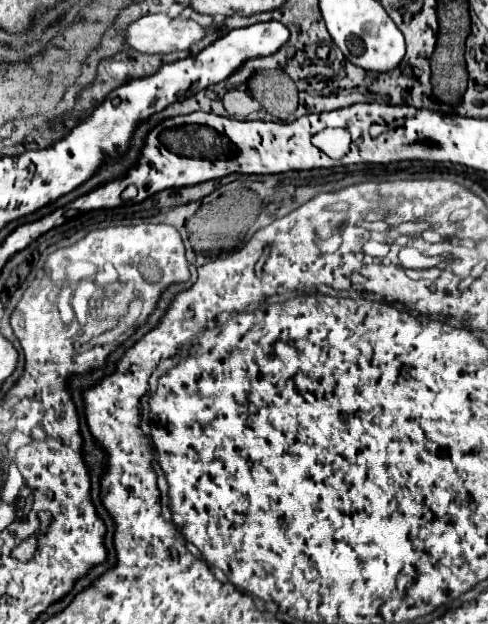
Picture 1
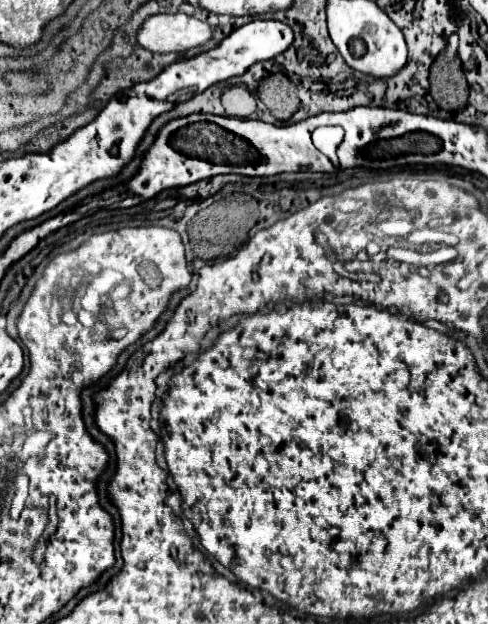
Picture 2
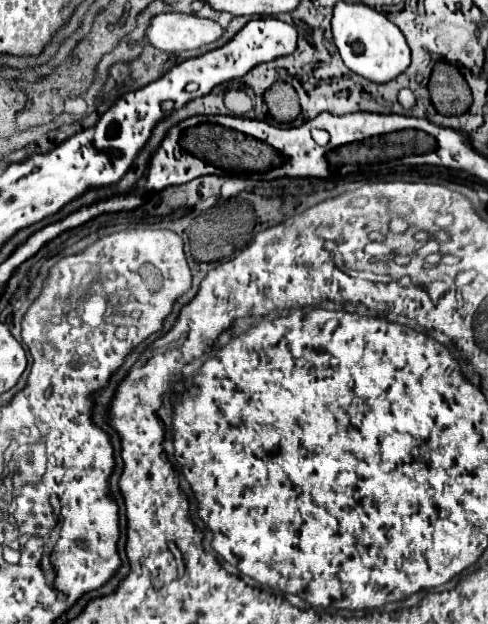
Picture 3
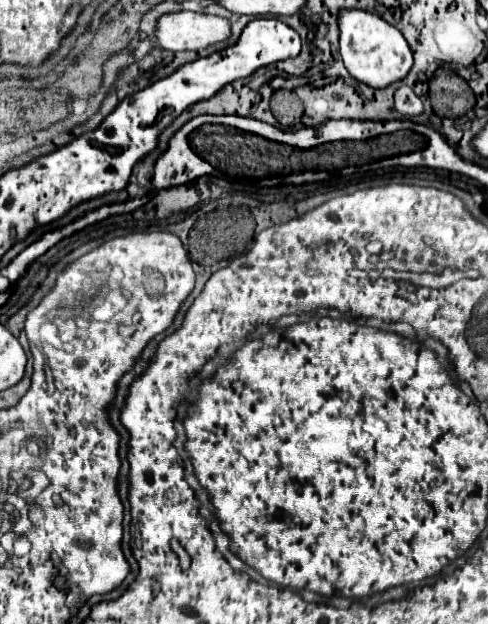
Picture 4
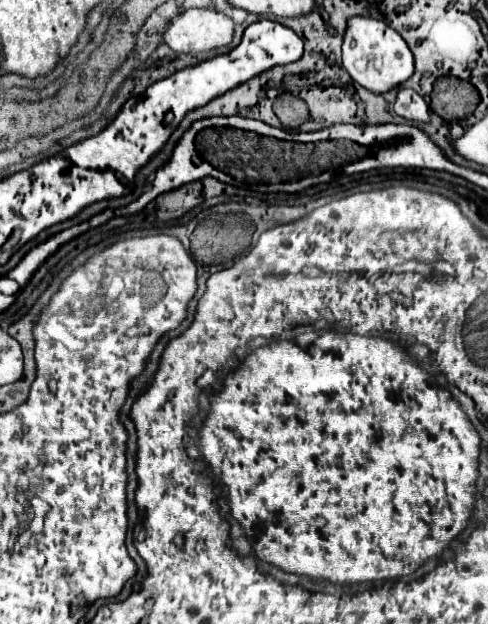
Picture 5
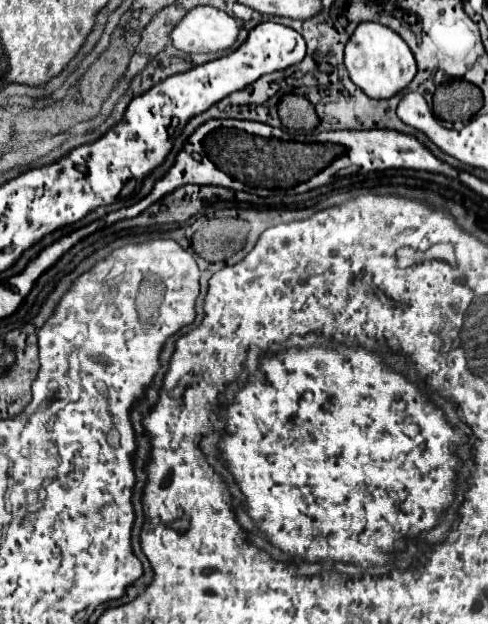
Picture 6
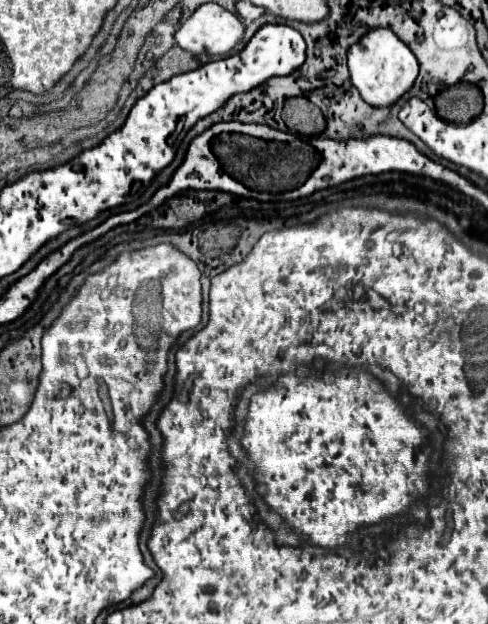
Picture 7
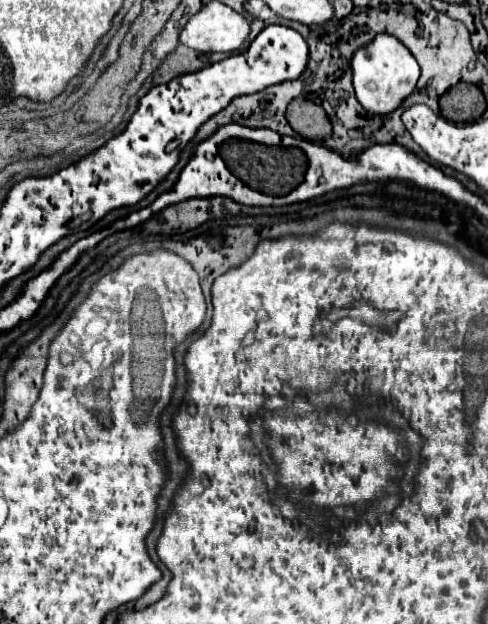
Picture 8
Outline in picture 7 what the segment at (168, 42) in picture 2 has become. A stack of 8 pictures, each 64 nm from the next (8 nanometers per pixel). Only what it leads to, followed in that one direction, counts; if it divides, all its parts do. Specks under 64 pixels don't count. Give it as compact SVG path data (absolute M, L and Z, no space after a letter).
M216 2L202 4L176 32L176 44L192 54L228 54L244 36L244 22Z

